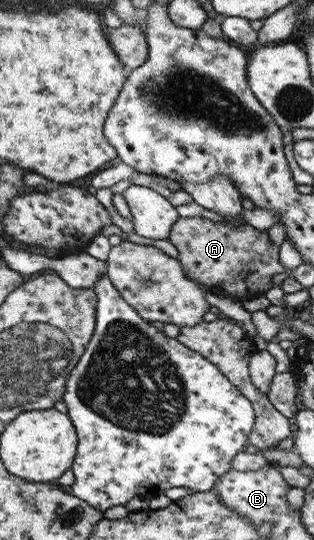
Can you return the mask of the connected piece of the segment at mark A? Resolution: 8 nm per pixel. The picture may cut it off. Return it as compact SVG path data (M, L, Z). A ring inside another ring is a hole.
M179 217L167 235L178 251L177 260L185 274L208 291L241 301L248 296L264 294L270 286L270 279L285 271L278 261L278 247L272 248L266 229L254 229L246 223L226 225L213 223L207 218Z

